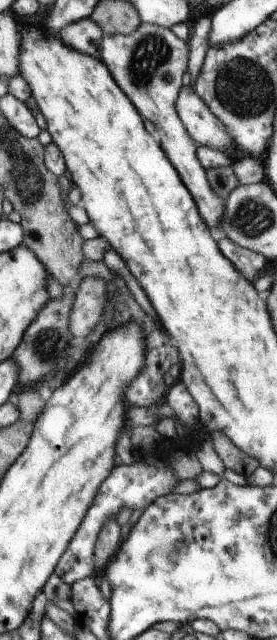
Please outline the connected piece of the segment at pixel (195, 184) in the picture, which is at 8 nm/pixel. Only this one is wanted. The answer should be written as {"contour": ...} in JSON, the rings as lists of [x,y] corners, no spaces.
{"contour":[[[141,23],[129,34],[103,35],[99,43],[99,59],[107,67],[117,86],[127,95],[143,121],[149,121],[158,132],[158,142],[167,154],[171,166],[177,170],[183,186],[191,194],[203,222],[219,231],[218,224],[224,201],[213,194],[206,181],[206,170],[194,153],[194,142],[189,138],[175,112],[174,102],[181,85],[181,76],[188,63],[188,44],[157,25]]]}

